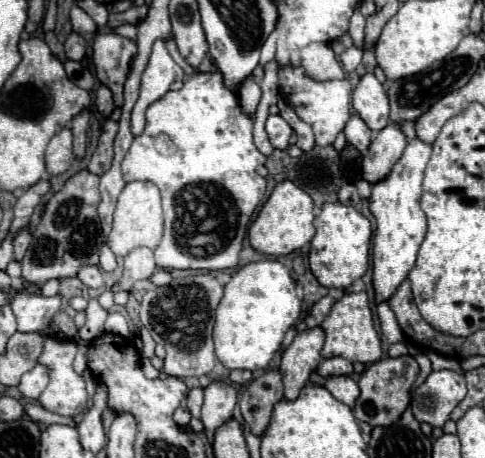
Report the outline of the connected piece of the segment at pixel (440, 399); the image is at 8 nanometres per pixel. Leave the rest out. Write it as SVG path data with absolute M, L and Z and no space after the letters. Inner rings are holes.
M432 371L412 395L414 417L432 427L442 427L464 395L466 383L458 371Z

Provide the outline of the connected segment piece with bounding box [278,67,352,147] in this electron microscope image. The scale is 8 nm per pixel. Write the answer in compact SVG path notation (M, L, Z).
M284 67L278 71L280 89L286 93L286 101L296 109L298 117L306 121L316 135L316 145L332 145L336 135L344 129L346 121L350 119L350 101L352 101L352 87L348 79L334 79L334 81L314 81L304 75L302 67Z

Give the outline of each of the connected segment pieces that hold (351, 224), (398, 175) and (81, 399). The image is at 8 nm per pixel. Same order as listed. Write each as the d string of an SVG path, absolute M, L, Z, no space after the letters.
M326 203L314 219L316 235L310 243L310 269L324 287L346 289L368 271L372 225L370 221L350 205Z
M414 137L406 145L402 157L392 167L390 175L372 185L370 211L376 217L376 233L372 241L374 254L372 283L376 289L376 303L390 299L390 295L408 277L410 269L416 263L416 253L426 235L426 217L420 209L420 195L422 195L422 175L430 155L432 155L432 145Z
M46 337L44 341L44 351L38 359L38 363L46 365L50 369L50 383L48 387L42 391L42 395L38 397L38 403L52 411L52 413L60 413L60 415L80 415L86 413L88 409L88 395L86 395L86 387L84 387L84 379L74 371L72 361L76 355L76 343L68 341L68 339L54 339L54 337Z

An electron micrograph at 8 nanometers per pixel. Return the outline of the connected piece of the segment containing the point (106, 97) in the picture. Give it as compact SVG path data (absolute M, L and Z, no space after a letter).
M100 85L96 91L96 107L104 117L108 117L114 109L114 99L112 99L112 93L106 85Z

